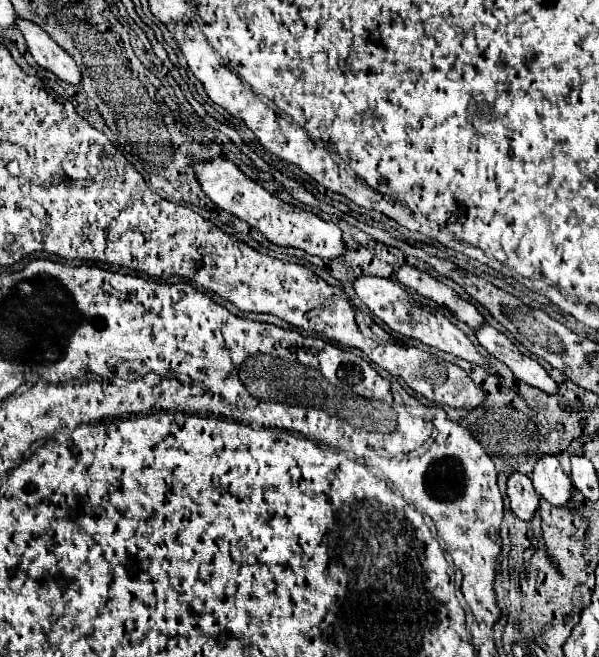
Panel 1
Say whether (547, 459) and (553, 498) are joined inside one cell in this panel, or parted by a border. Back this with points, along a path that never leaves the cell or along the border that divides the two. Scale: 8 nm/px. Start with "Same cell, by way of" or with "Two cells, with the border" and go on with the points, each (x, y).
Same cell, by way of (552, 479)

